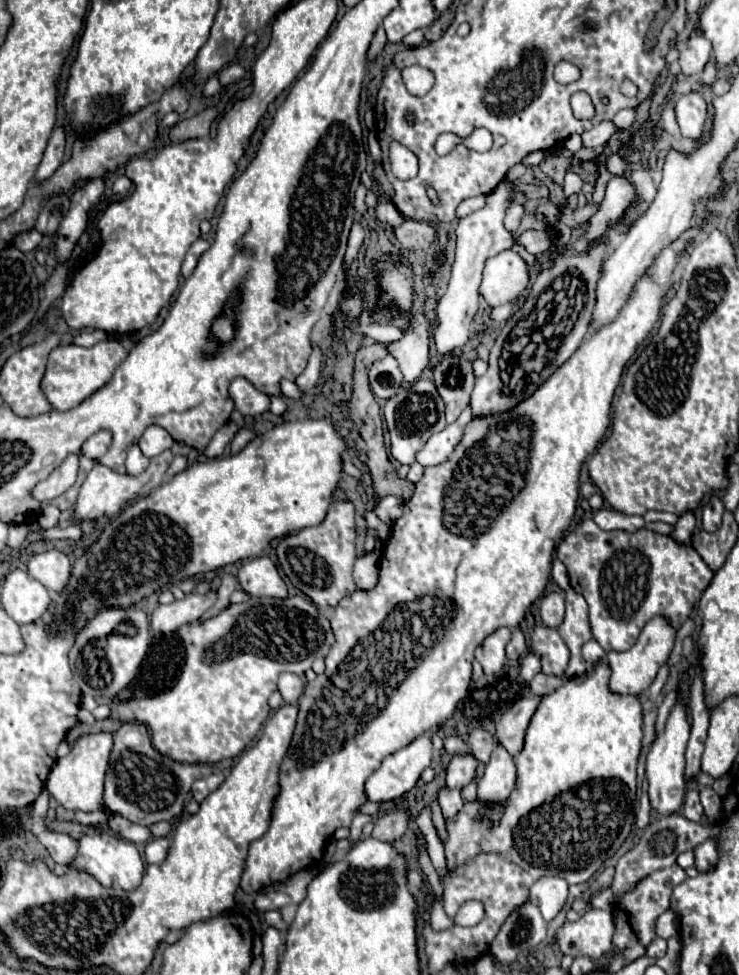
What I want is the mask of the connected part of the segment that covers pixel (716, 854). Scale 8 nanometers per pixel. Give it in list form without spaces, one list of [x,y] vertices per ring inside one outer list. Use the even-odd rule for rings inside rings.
[[[716,840],[702,842],[700,846],[694,848],[694,854],[696,854],[698,872],[710,872],[716,868],[716,864],[720,860],[720,846]]]

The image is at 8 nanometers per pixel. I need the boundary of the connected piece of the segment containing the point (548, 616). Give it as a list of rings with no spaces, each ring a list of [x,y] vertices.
[[[548,594],[548,596],[542,600],[540,616],[542,616],[542,622],[544,622],[548,628],[558,630],[560,624],[562,624],[562,620],[564,620],[564,598],[562,598],[560,594]]]

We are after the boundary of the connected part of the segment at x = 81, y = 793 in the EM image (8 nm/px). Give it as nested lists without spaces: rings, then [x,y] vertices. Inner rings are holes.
[[[84,734],[76,740],[72,752],[58,758],[46,780],[46,790],[50,796],[62,804],[66,810],[94,812],[104,808],[104,772],[108,768],[108,756],[112,750],[112,734]]]

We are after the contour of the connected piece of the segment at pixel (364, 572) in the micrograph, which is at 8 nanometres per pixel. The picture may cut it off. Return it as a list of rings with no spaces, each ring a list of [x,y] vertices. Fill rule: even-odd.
[[[368,552],[360,556],[354,564],[354,582],[360,590],[370,590],[378,582],[378,562],[380,554],[378,552]]]

